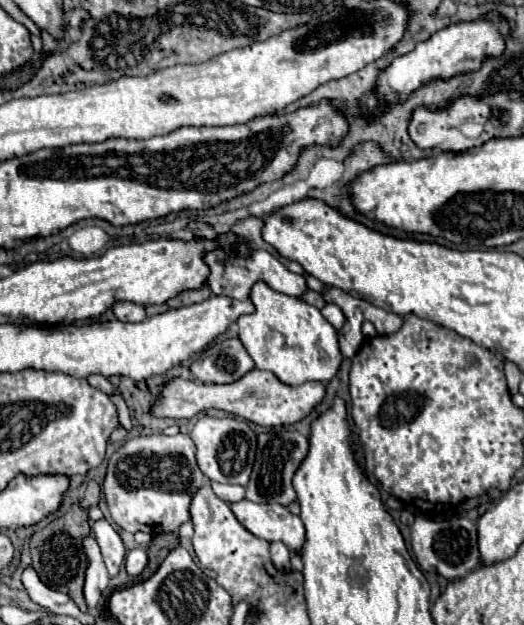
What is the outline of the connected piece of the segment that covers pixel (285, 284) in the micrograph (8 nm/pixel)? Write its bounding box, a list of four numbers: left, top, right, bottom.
[203,246,307,296]

